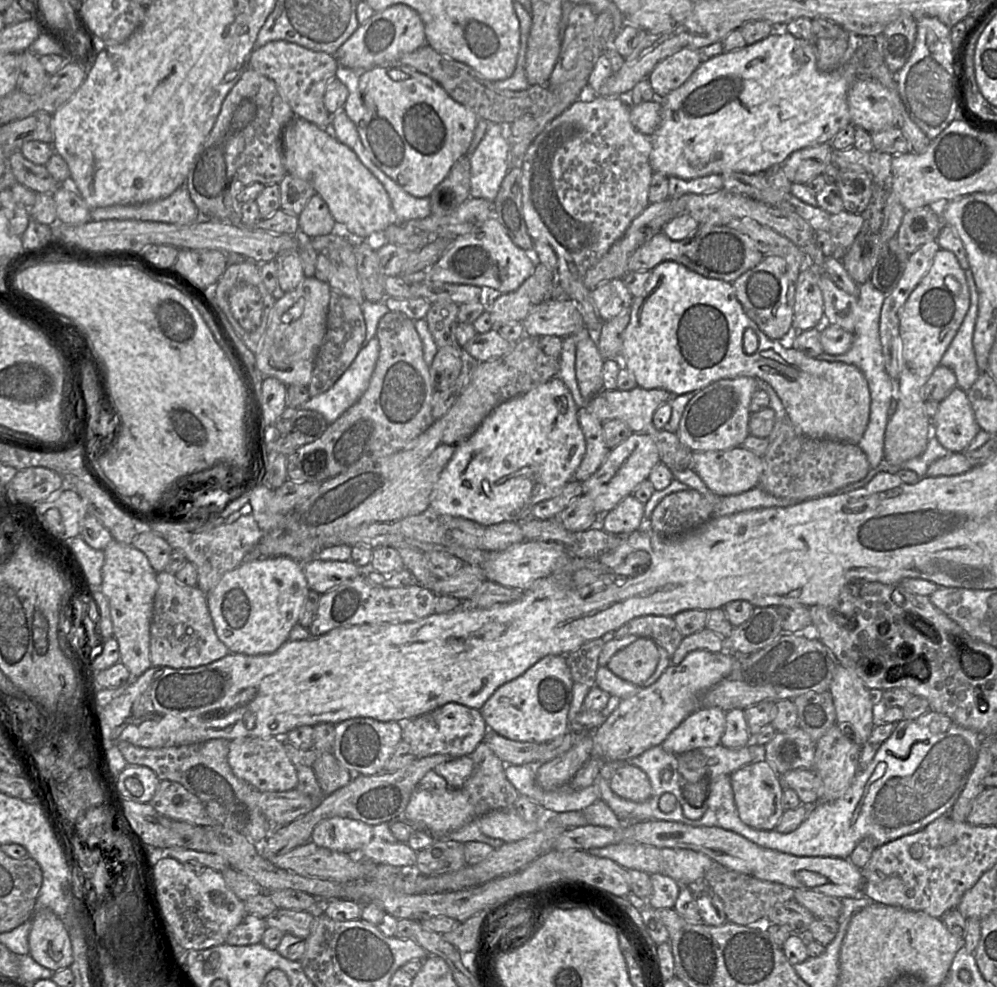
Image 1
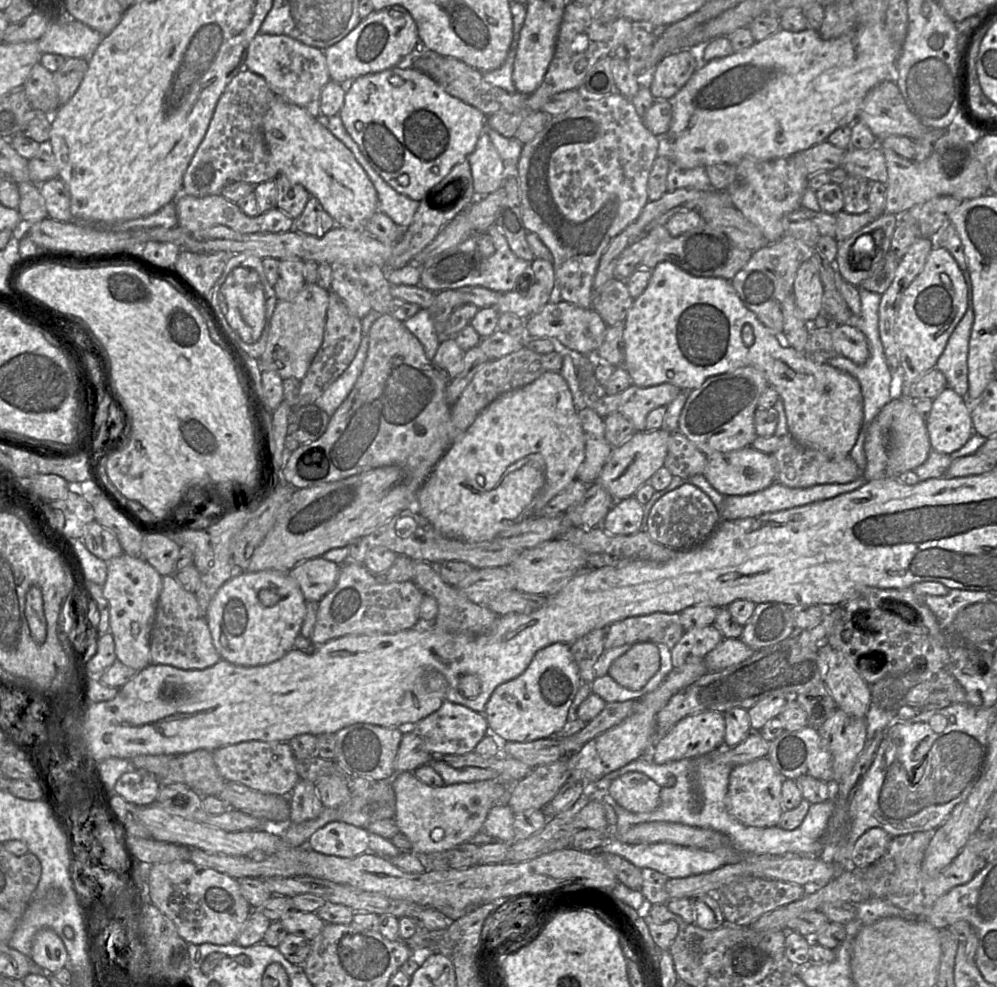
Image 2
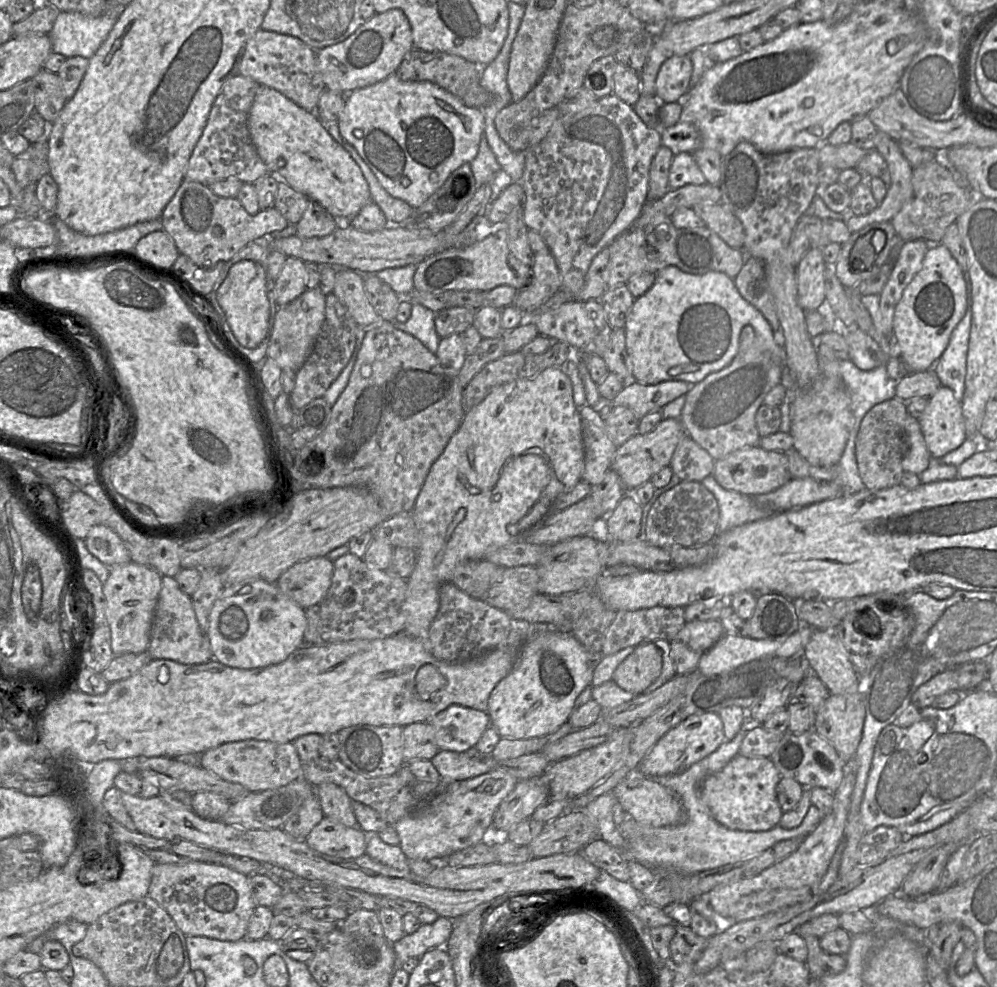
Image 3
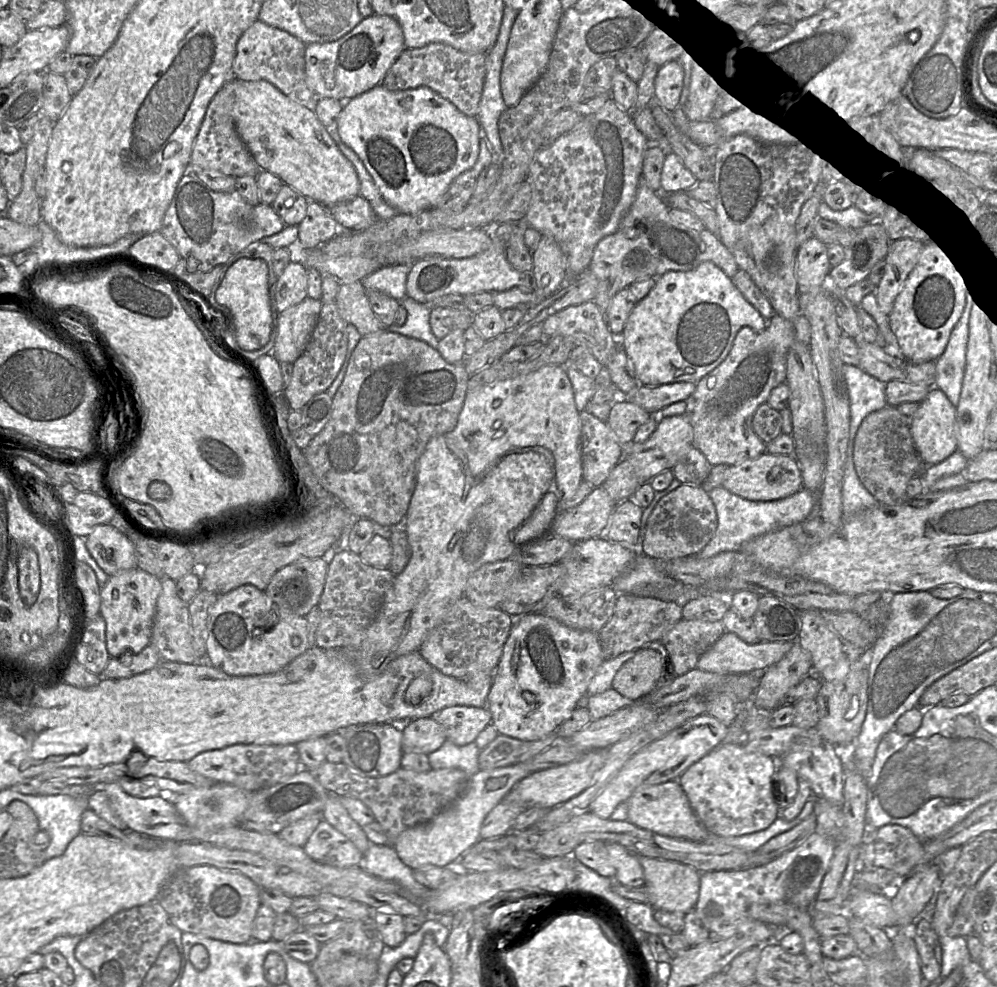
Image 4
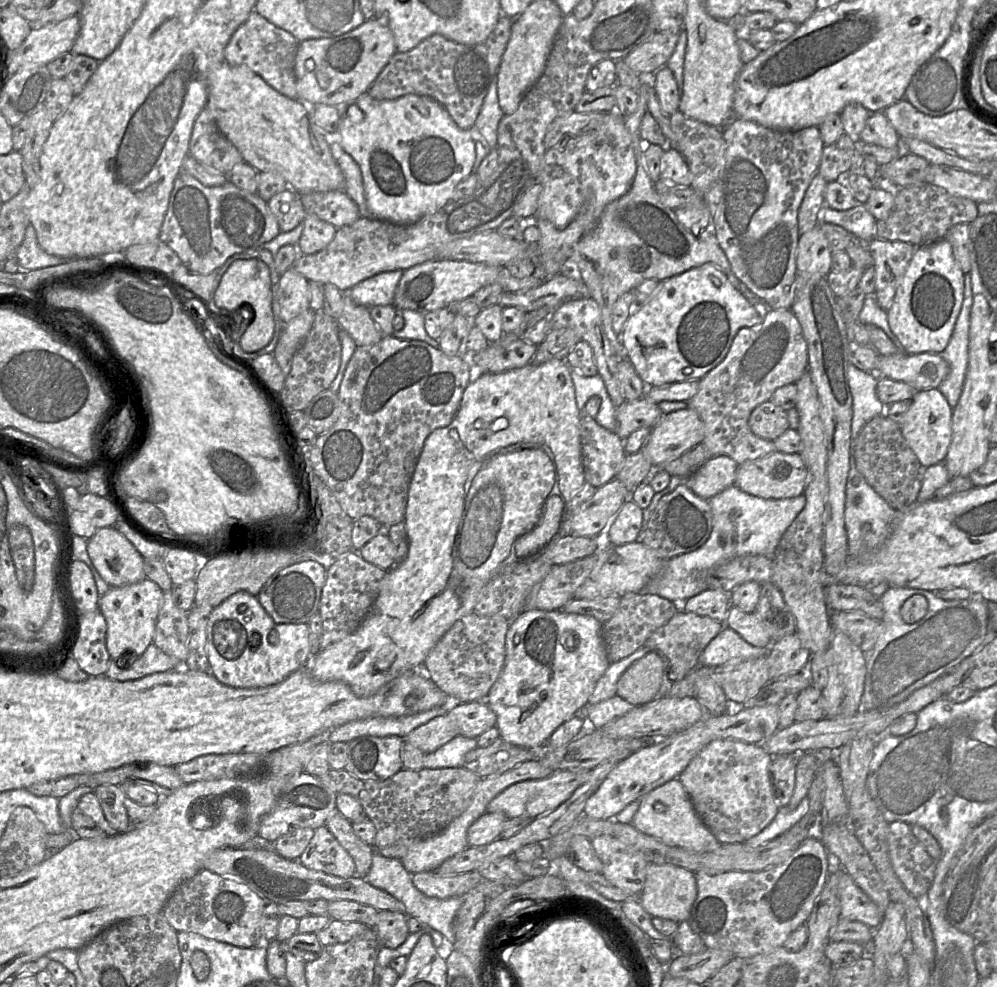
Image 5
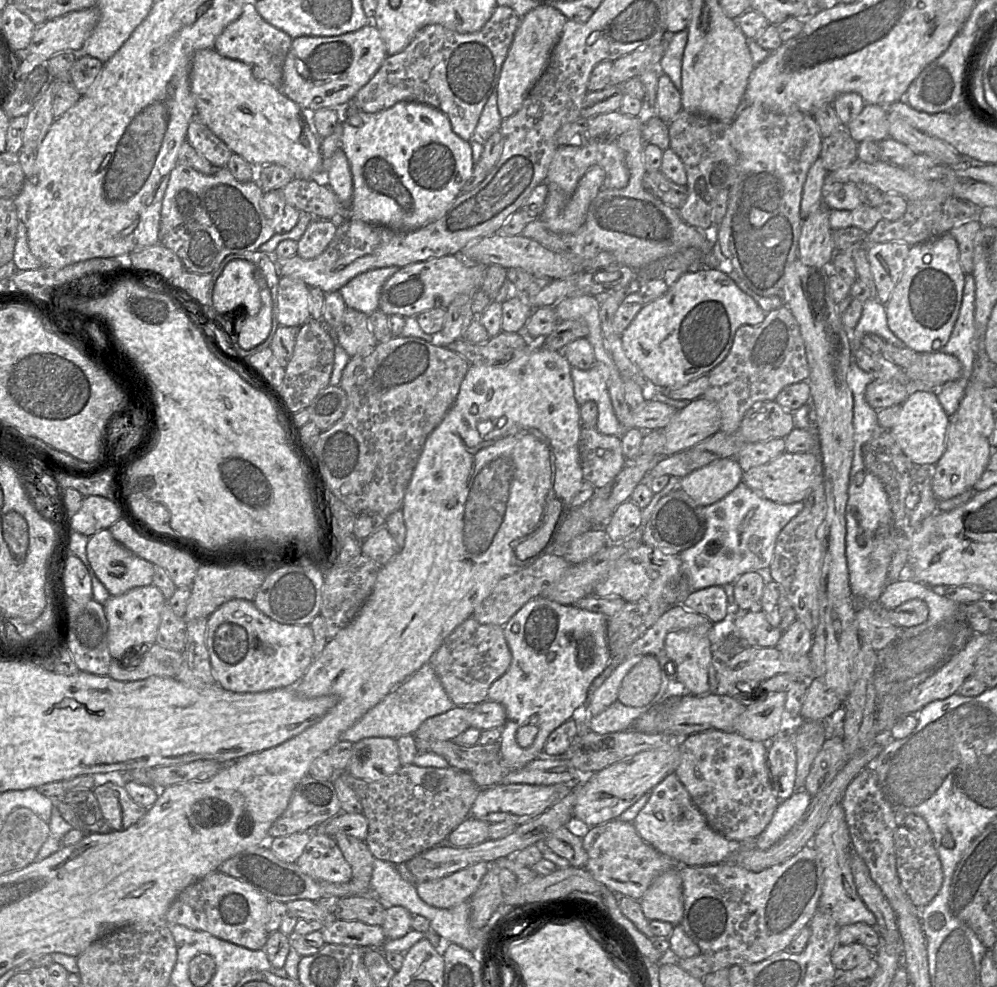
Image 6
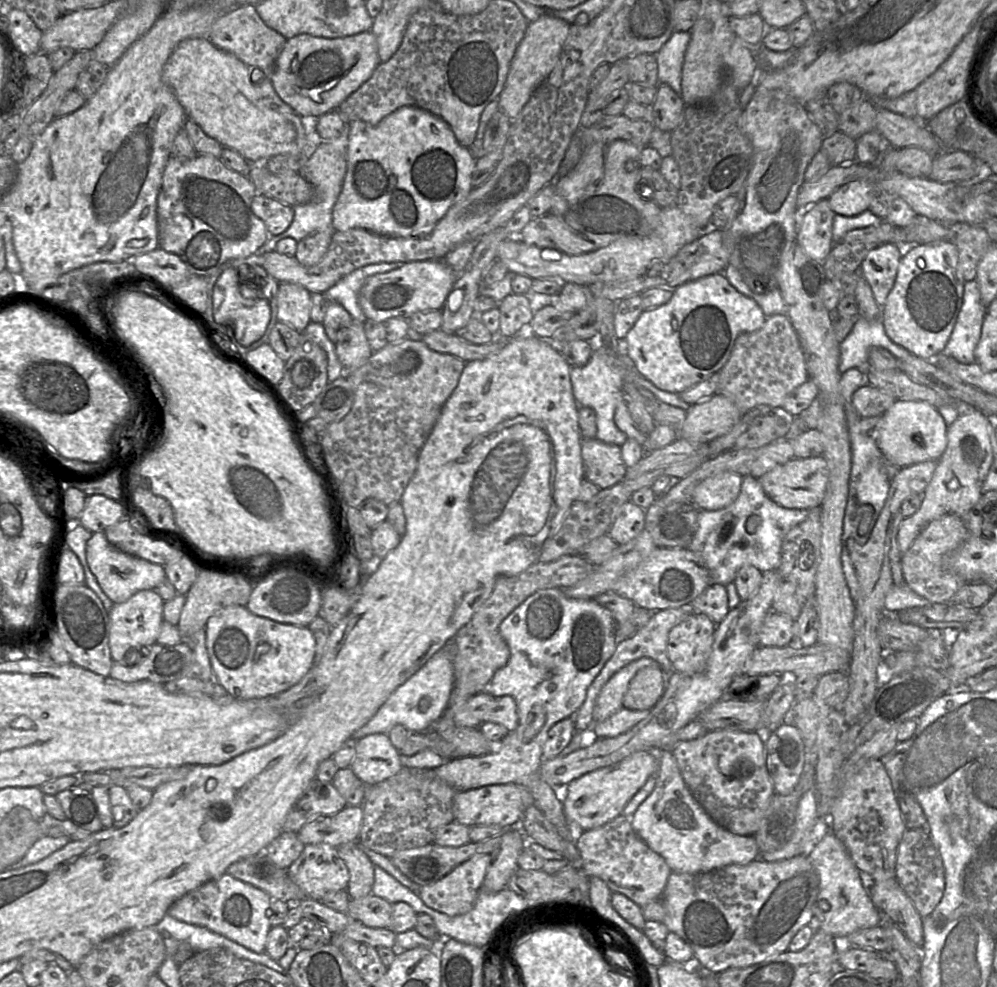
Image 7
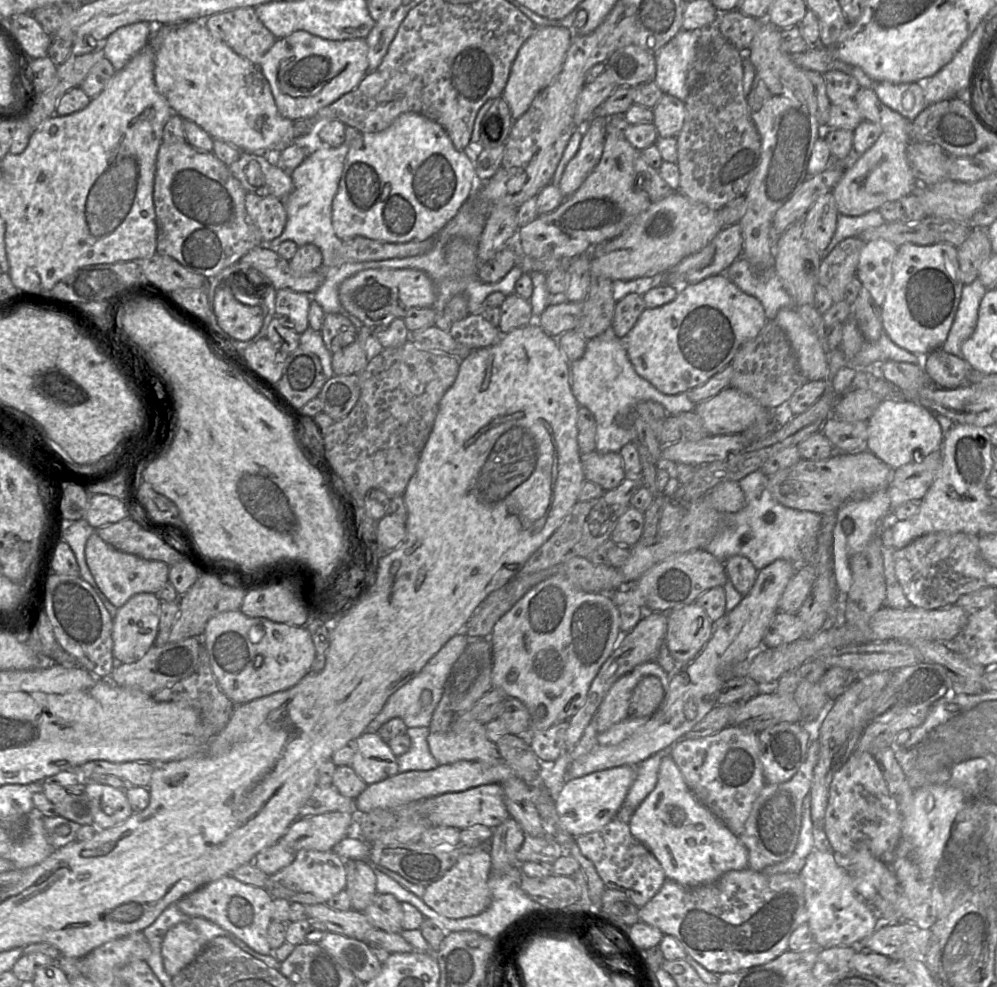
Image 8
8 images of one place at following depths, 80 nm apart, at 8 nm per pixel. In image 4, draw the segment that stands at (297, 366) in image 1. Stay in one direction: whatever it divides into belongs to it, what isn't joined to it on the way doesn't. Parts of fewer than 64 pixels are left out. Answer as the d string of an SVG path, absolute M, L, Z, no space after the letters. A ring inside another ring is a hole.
M306 297L278 314L277 335L271 353L279 362L294 363L305 350L317 323L321 300Z

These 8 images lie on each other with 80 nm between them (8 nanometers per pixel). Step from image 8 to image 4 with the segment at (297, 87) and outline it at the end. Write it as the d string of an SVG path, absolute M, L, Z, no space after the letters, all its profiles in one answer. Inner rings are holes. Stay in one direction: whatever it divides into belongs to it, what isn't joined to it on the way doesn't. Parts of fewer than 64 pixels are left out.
M374 13L338 40L306 45L306 84L316 98L351 99L380 84L405 48L398 21Z

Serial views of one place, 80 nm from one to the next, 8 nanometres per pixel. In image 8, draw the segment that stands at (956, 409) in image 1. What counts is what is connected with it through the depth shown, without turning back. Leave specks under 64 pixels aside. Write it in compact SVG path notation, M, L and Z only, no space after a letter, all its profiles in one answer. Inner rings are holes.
M905 399L882 400L867 423L867 451L892 469L941 450L945 435L933 412Z

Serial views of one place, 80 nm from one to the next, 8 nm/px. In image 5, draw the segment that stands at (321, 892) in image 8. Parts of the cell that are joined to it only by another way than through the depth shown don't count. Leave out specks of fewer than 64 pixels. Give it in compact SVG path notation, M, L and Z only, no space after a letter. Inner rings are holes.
M326 826L315 829L299 862L306 868L341 878L349 878L355 874L353 858Z

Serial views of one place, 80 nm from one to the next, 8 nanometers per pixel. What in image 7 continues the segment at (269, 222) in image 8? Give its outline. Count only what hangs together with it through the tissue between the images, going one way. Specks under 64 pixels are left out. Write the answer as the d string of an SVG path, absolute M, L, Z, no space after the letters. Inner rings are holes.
M259 194L251 202L251 210L264 222L270 236L285 232L294 217L293 207Z

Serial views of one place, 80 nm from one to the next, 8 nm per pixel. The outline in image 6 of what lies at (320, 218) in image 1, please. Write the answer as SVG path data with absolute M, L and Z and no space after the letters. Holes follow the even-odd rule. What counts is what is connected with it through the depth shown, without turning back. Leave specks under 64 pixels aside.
M314 219L297 241L297 255L313 259L322 254L332 241L338 228L336 220Z

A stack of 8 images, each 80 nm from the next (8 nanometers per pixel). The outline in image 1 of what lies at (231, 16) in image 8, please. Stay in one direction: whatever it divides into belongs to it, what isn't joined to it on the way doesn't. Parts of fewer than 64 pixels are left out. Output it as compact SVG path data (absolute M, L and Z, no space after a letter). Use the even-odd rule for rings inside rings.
M275 40L253 50L249 66L275 83L295 117L303 118L323 129L330 128L332 114L324 105L324 93L328 82L339 72L339 64L334 56L285 40Z

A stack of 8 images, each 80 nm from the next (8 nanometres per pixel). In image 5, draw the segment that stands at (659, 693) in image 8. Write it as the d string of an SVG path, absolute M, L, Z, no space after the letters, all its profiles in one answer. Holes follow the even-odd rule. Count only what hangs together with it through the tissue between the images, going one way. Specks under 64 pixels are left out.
M648 652L620 676L616 695L634 706L646 705L658 697L663 672L662 657L657 652Z

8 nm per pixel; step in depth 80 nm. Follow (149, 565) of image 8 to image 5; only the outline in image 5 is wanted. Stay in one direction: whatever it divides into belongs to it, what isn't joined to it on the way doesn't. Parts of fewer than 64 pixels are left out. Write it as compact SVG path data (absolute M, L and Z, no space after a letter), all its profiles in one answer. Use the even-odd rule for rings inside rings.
M113 526L97 530L88 539L87 552L110 587L134 584L146 578L144 558Z

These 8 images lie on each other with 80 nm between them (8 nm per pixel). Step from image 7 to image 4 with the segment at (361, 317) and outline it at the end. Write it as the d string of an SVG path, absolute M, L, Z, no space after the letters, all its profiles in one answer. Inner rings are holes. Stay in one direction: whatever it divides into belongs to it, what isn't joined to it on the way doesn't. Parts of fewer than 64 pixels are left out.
M411 265L384 266L362 280L366 291L377 290L402 301L406 295L406 281Z

